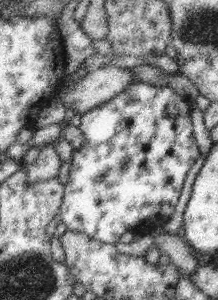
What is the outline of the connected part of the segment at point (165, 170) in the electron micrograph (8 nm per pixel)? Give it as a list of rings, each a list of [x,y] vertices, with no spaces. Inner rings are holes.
[[[137,81],[132,83],[125,91],[101,104],[99,107],[94,107],[82,114],[80,130],[83,132],[84,144],[72,155],[71,168],[69,171],[69,180],[64,185],[64,196],[62,197],[62,204],[60,205],[61,222],[63,222],[69,230],[73,232],[81,232],[87,234],[91,239],[97,239],[103,243],[114,244],[119,241],[119,238],[126,231],[132,231],[140,235],[147,235],[153,230],[163,227],[164,223],[172,216],[173,210],[177,205],[178,199],[188,171],[196,162],[196,159],[201,156],[201,152],[197,147],[192,132],[192,121],[190,120],[190,102],[177,91],[170,87],[155,86],[150,83],[143,83]],[[167,105],[175,105],[177,107],[177,114],[172,118],[167,116],[165,108]]]

